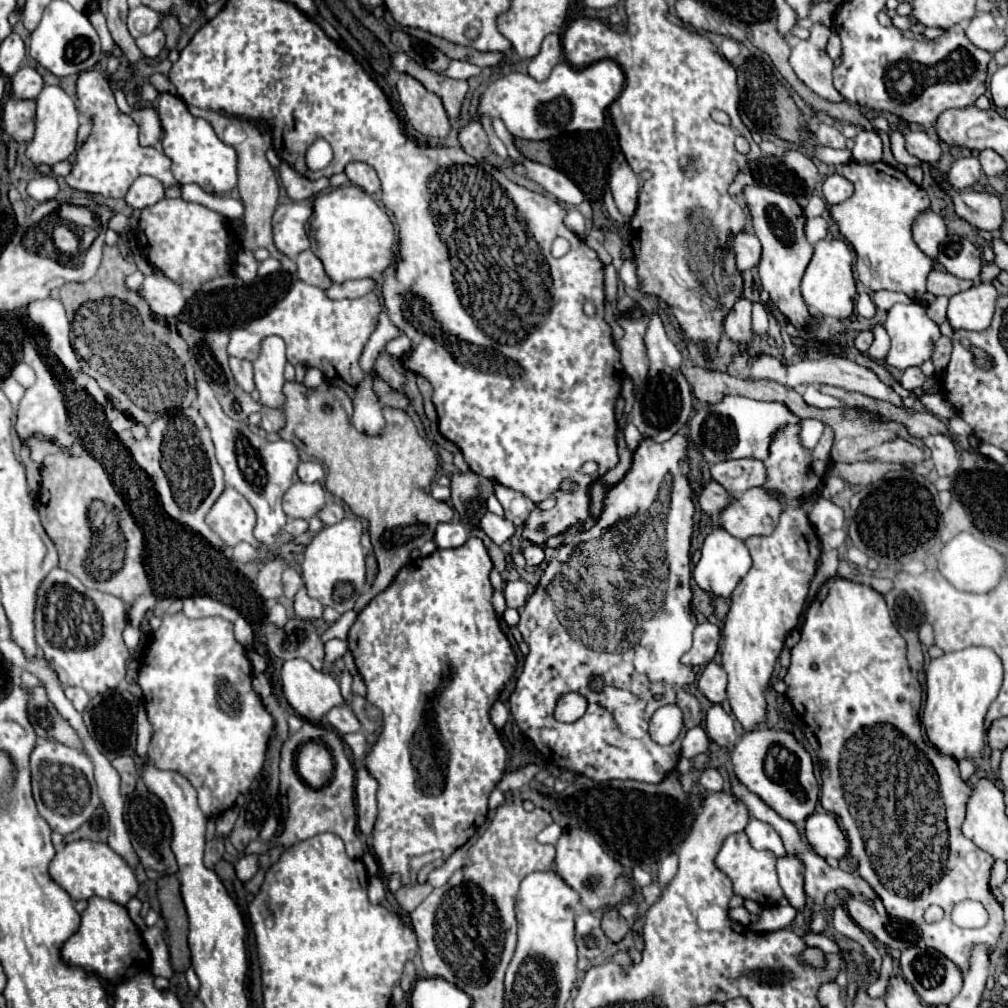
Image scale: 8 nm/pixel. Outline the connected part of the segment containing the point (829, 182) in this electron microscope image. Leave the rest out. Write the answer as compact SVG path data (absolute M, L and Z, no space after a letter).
M833 173L823 181L823 195L825 195L829 205L849 199L853 193L855 193L853 183L849 179L845 179L843 175L839 175L839 173Z

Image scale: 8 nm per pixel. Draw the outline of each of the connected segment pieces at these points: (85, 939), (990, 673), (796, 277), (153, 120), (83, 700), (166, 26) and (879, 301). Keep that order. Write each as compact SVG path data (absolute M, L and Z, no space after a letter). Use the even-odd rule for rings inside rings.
M93 897L87 901L87 909L81 913L79 929L61 947L61 959L65 965L81 967L83 971L93 973L113 985L129 981L137 973L149 971L151 965L151 953L127 909L103 897Z
M967 647L931 659L927 667L927 699L923 725L929 741L953 759L975 759L985 747L985 713L1003 683L1003 665L989 647Z
M747 185L743 189L743 197L745 203L749 207L751 213L751 221L753 221L753 229L755 235L759 237L761 245L763 245L763 253L759 259L759 279L761 279L761 287L771 295L771 301L781 309L781 313L795 325L795 327L805 327L811 329L817 337L819 343L827 343L829 337L833 337L835 333L841 333L845 327L841 327L841 323L837 323L835 319L827 319L817 315L817 323L805 323L805 319L809 319L809 311L805 301L801 299L801 291L799 291L799 283L801 277L805 273L805 267L811 261L813 255L813 245L805 239L805 215L803 209L799 207L799 203L785 195L785 193L777 193L773 189L761 187L761 185Z
M145 107L139 111L133 111L133 119L139 125L139 139L141 145L159 145L163 127L159 123L159 115L153 107Z
M67 687L65 693L69 695L69 699L71 699L73 705L77 707L77 711L83 711L83 709L87 707L87 703L89 703L89 695L87 695L83 689L79 689L79 687Z
M167 13L167 15L163 17L163 21L161 21L161 29L163 29L163 31L165 31L165 35L167 35L165 51L171 51L171 49L175 49L175 45L177 45L177 39L179 39L179 35L181 35L181 23L179 23L177 15L173 15L173 13Z
M875 291L873 293L873 303L883 309L883 311L889 311L895 303L909 303L909 297L905 293L897 293L897 291Z

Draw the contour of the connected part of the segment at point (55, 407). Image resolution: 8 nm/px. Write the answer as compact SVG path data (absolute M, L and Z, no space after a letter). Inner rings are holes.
M27 345L27 347L23 349L23 361L33 367L33 371L35 371L35 375L37 375L37 381L35 381L33 387L29 387L29 389L25 391L25 395L23 395L21 403L19 403L17 425L15 425L19 437L25 441L25 439L29 439L31 435L39 433L39 435L45 435L47 439L53 439L53 441L55 441L57 445L61 445L63 449L69 449L69 447L75 443L75 437L73 437L71 433L67 433L67 409L65 409L65 403L63 403L63 393L61 393L59 381L53 377L51 369L47 367L45 359L41 357L41 353L39 353L35 347Z

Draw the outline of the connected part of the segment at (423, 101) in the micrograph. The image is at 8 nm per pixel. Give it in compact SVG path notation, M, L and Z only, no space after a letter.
M401 75L401 79L397 81L397 93L399 103L405 109L407 125L411 125L417 133L447 139L451 123L437 95L427 91L417 79L409 75Z

